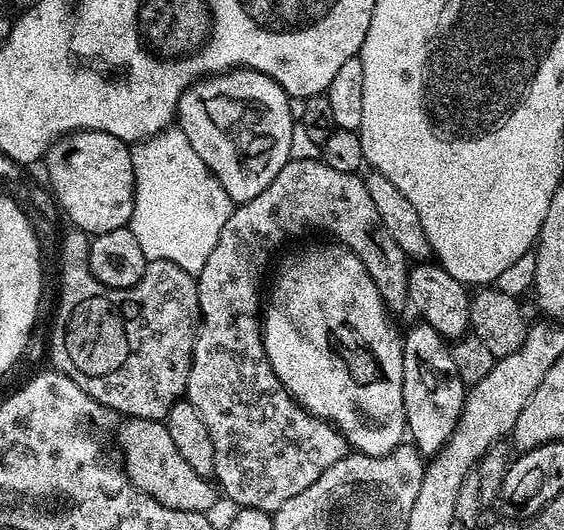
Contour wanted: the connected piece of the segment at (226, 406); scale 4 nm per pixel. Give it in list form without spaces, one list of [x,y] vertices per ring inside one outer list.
[[[309,156],[305,160],[297,160],[291,158],[285,164],[285,168],[281,168],[277,172],[277,176],[273,176],[273,180],[269,180],[269,188],[265,188],[258,196],[253,196],[253,200],[238,203],[232,209],[229,220],[225,220],[225,228],[221,228],[221,236],[217,236],[217,244],[213,244],[213,252],[209,252],[209,260],[205,260],[205,268],[201,268],[201,272],[197,275],[197,285],[199,288],[199,321],[195,332],[195,343],[193,344],[193,356],[191,357],[191,367],[189,368],[189,376],[187,377],[186,401],[193,404],[193,408],[197,408],[197,416],[201,416],[201,420],[205,420],[205,428],[209,432],[209,440],[213,444],[213,464],[215,472],[214,481],[217,483],[218,489],[231,502],[236,502],[236,507],[248,510],[249,508],[257,508],[258,510],[266,510],[274,512],[281,508],[281,504],[285,504],[285,500],[293,500],[293,496],[298,496],[300,492],[305,492],[305,488],[309,488],[309,484],[313,484],[313,480],[317,480],[321,476],[321,472],[325,472],[325,468],[333,468],[333,464],[337,464],[337,460],[346,458],[349,453],[349,447],[343,435],[331,425],[330,422],[324,422],[321,418],[315,418],[312,414],[308,414],[298,402],[292,398],[291,393],[287,391],[281,384],[281,380],[277,380],[277,376],[273,372],[263,348],[263,327],[261,325],[261,290],[259,294],[259,285],[263,282],[263,273],[267,270],[267,261],[271,258],[271,253],[278,246],[286,244],[290,238],[299,238],[302,234],[307,234],[310,230],[316,230],[319,234],[328,234],[328,239],[334,240],[338,245],[344,246],[346,250],[352,250],[353,253],[365,264],[365,268],[369,272],[369,276],[373,276],[373,284],[377,284],[377,292],[381,294],[381,300],[386,304],[388,311],[396,312],[407,302],[407,271],[409,269],[409,259],[407,255],[401,252],[401,248],[397,248],[397,240],[393,240],[393,236],[389,236],[389,232],[385,232],[385,228],[381,224],[381,216],[377,216],[377,207],[373,204],[373,200],[369,197],[369,190],[365,188],[363,178],[358,173],[350,174],[349,172],[337,172],[336,169],[329,168],[328,164],[320,161],[318,157]]]

